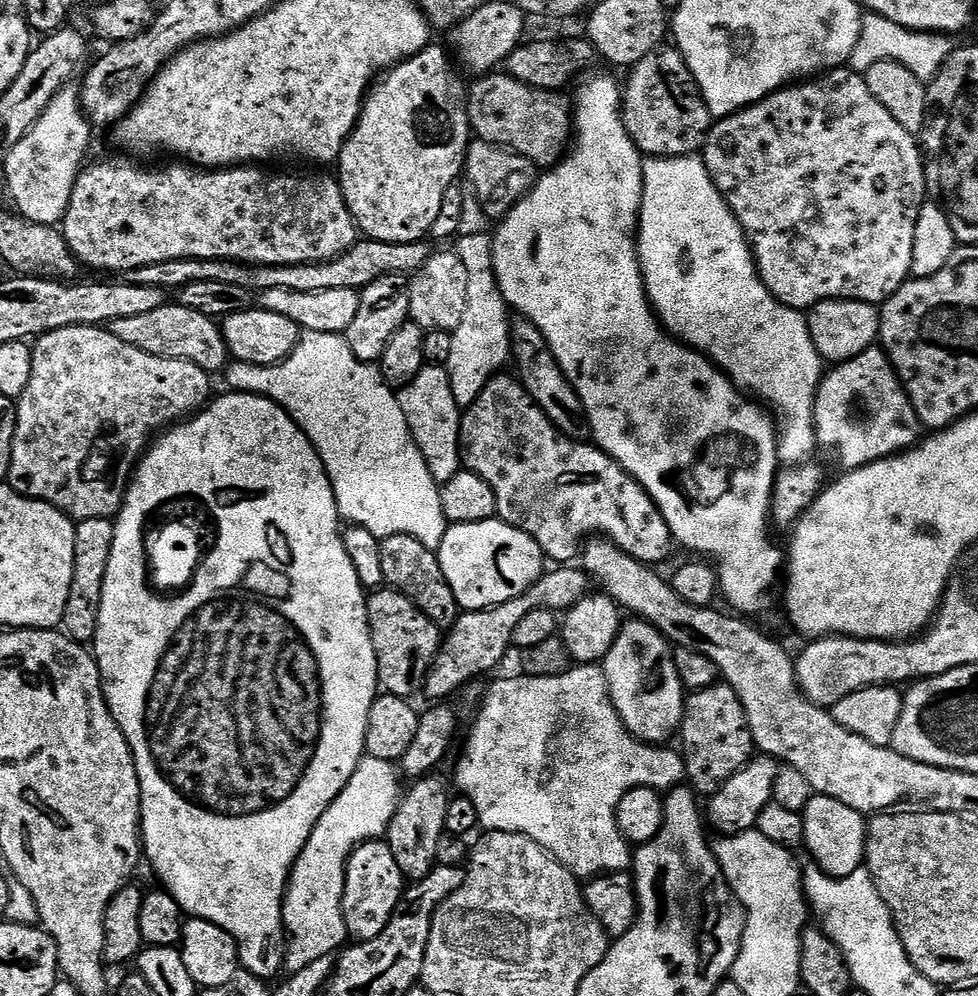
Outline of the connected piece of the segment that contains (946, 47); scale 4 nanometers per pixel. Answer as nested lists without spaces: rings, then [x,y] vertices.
[[[867,13],[861,21],[860,36],[849,60],[853,71],[868,72],[875,62],[894,60],[906,66],[918,79],[925,82],[935,80],[945,62],[955,52],[956,44],[951,37],[937,32],[910,31],[896,22],[882,18],[876,13]]]

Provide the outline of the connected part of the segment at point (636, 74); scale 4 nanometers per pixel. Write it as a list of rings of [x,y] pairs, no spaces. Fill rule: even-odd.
[[[661,46],[631,65],[630,72],[632,77],[622,92],[622,119],[641,153],[648,158],[699,153],[712,131],[714,117],[684,55],[675,47]]]

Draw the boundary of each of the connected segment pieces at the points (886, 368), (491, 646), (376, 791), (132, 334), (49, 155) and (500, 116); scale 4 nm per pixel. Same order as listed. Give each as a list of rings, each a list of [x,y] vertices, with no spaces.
[[[880,346],[870,347],[854,359],[835,365],[821,379],[820,388],[816,392],[814,418],[817,441],[821,445],[829,444],[836,451],[836,456],[840,459],[844,470],[864,468],[867,464],[886,459],[887,456],[906,452],[916,447],[922,439],[922,425],[918,414],[900,385],[900,378],[896,375],[896,367],[892,365],[892,359]]]
[[[556,566],[552,568],[553,572],[545,571],[529,592],[524,592],[510,602],[499,604],[496,608],[483,608],[477,612],[465,611],[457,616],[455,624],[443,637],[440,653],[428,672],[428,681],[424,683],[423,695],[429,696],[432,702],[444,702],[452,698],[448,696],[454,695],[459,688],[466,687],[471,680],[494,671],[503,662],[504,655],[510,650],[513,651],[512,635],[528,614],[543,608],[564,614],[589,595],[588,573],[579,567],[576,567],[577,569],[572,567]]]
[[[365,755],[339,798],[316,823],[292,868],[288,891],[284,893],[284,927],[290,937],[286,949],[289,973],[301,972],[323,956],[332,956],[345,947],[349,939],[344,921],[344,879],[348,860],[359,844],[381,839],[387,833],[402,801],[400,780],[401,769],[393,761]]]
[[[166,302],[158,306],[158,310],[150,310],[134,318],[122,318],[111,325],[110,330],[114,338],[122,338],[122,342],[129,346],[138,346],[138,350],[146,350],[146,354],[171,360],[192,361],[210,374],[225,371],[230,362],[228,343],[225,342],[219,323],[179,302]]]
[[[66,86],[51,100],[42,118],[2,162],[19,215],[38,225],[56,226],[63,221],[68,212],[73,186],[85,163],[92,131],[93,127],[83,111],[79,89]]]
[[[501,74],[481,75],[476,85],[468,88],[468,117],[472,123],[475,139],[495,144],[497,148],[506,148],[526,157],[537,169],[547,170],[560,163],[566,155],[566,149],[574,136],[574,108],[563,100],[561,93],[546,88],[531,88],[514,77]]]

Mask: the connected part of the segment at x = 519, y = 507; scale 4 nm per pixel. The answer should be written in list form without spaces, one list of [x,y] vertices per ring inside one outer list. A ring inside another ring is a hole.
[[[508,375],[495,376],[486,386],[486,390],[481,394],[479,400],[463,409],[460,418],[460,454],[463,467],[469,472],[478,473],[486,482],[490,482],[490,490],[494,490],[499,519],[505,520],[510,526],[514,526],[524,533],[530,534],[538,542],[540,551],[554,564],[569,563],[571,561],[569,560],[570,556],[579,557],[582,552],[582,543],[586,539],[593,536],[605,536],[614,541],[620,549],[630,553],[636,560],[643,560],[649,566],[660,566],[660,563],[671,554],[672,548],[674,549],[674,537],[670,526],[660,512],[660,508],[649,498],[648,491],[626,469],[620,467],[620,463],[613,460],[603,448],[592,442],[571,440],[566,434],[559,432],[554,426],[554,422],[544,413],[544,409],[536,405],[534,398],[529,396],[523,383],[515,375],[513,375],[514,377]]]

